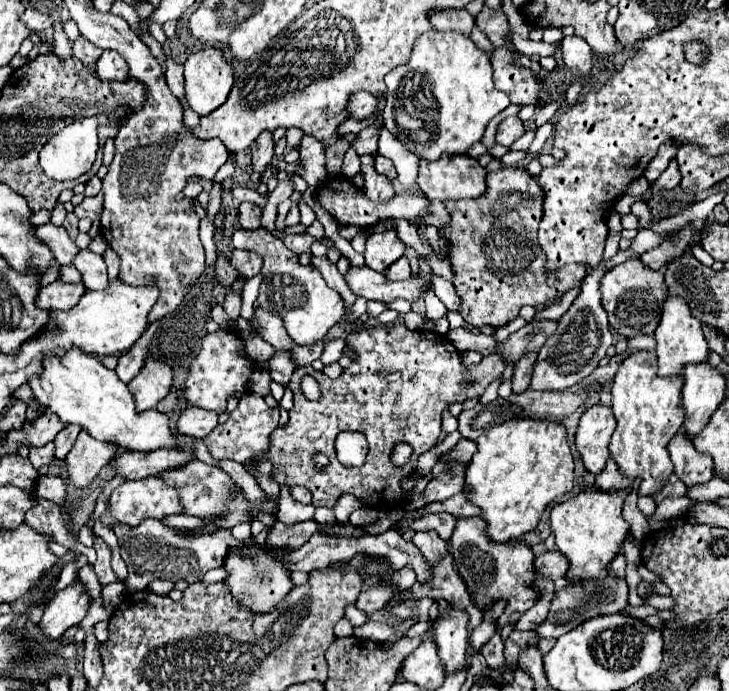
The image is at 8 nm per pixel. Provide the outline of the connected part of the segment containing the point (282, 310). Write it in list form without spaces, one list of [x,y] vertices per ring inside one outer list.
[[[258,228],[254,232],[236,230],[232,234],[232,244],[234,244],[234,248],[252,250],[262,256],[264,282],[260,286],[258,302],[264,310],[278,314],[284,320],[288,336],[296,344],[314,344],[314,342],[322,340],[328,334],[328,330],[342,320],[342,316],[346,312],[346,304],[344,304],[342,296],[336,290],[330,290],[326,286],[324,278],[314,268],[300,266],[298,254],[288,250],[280,238],[272,236],[264,228]]]

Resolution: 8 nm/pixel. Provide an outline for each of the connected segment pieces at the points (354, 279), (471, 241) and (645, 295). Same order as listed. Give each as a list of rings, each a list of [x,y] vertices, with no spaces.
[[[350,266],[344,280],[356,296],[366,300],[378,300],[384,304],[396,298],[416,302],[426,288],[420,276],[412,276],[410,282],[392,282],[386,276],[370,270],[368,266]]]
[[[500,168],[496,172],[490,172],[486,178],[486,192],[480,198],[474,200],[456,200],[456,202],[444,202],[450,224],[444,228],[438,228],[440,238],[448,244],[448,260],[454,272],[454,288],[460,298],[458,312],[462,318],[476,326],[494,326],[502,328],[508,322],[512,322],[520,308],[524,304],[530,304],[534,308],[548,306],[562,298],[562,294],[574,286],[580,286],[586,272],[586,266],[564,266],[558,272],[546,272],[546,256],[544,252],[538,252],[538,240],[536,230],[538,222],[542,218],[542,190],[536,184],[536,180],[522,168]]]
[[[628,260],[628,262],[608,270],[602,276],[600,292],[602,292],[602,306],[608,312],[610,326],[618,334],[622,334],[626,338],[634,338],[638,334],[652,334],[656,330],[668,288],[666,288],[662,272],[650,270],[640,260]]]

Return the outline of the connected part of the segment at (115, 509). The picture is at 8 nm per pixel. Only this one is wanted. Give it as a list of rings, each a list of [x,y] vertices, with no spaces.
[[[148,476],[138,482],[124,482],[110,496],[112,516],[124,524],[138,524],[146,518],[164,518],[182,514],[178,490],[164,484],[158,476]]]

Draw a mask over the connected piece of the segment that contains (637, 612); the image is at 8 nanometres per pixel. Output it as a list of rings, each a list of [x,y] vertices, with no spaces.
[[[627,604],[623,612],[631,614],[632,617],[638,618],[639,620],[644,620],[650,615],[656,615],[657,609],[646,604],[642,604],[639,607],[632,607],[629,604]]]

